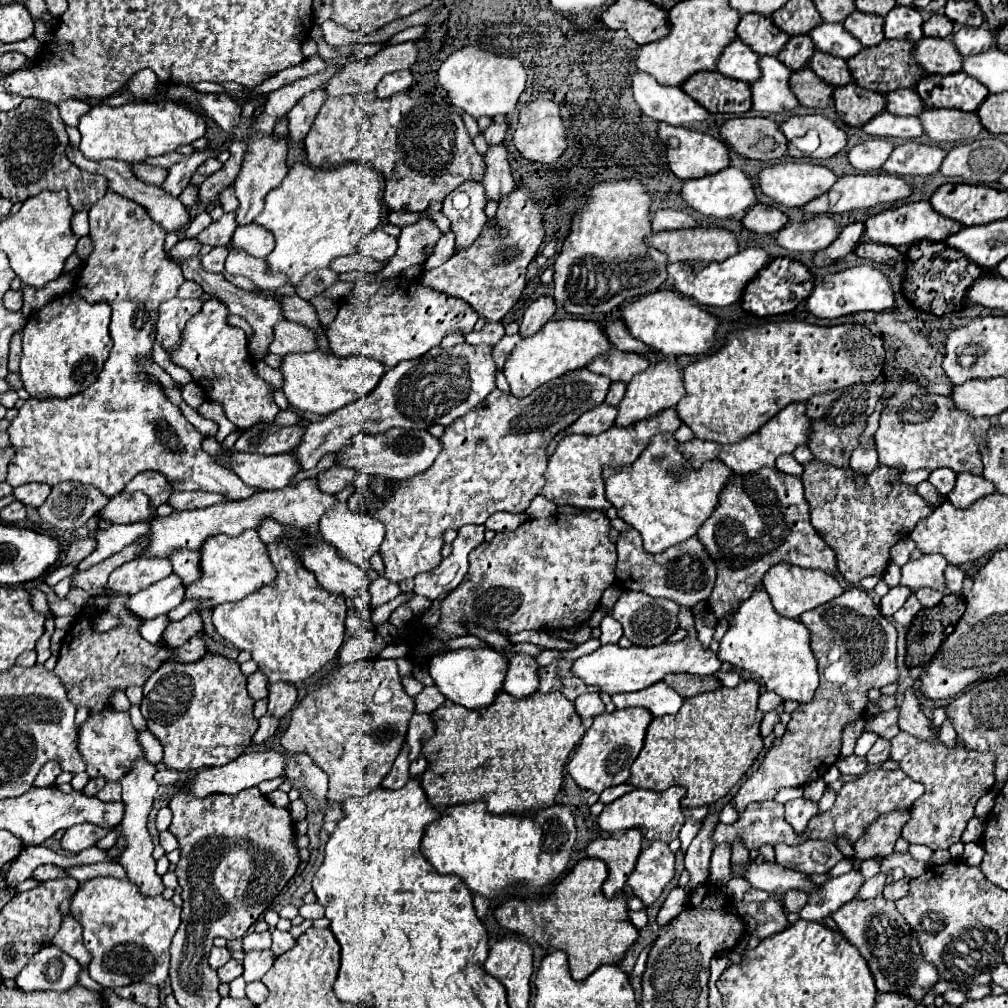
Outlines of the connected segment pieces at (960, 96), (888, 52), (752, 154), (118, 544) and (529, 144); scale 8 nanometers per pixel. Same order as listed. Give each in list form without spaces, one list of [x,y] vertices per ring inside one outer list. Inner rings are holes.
[[[954,72],[948,76],[924,76],[914,90],[926,108],[956,108],[964,112],[974,112],[988,96],[988,90],[964,72]]]
[[[882,40],[880,44],[862,48],[856,56],[848,58],[848,68],[850,68],[854,82],[866,90],[872,90],[872,92],[886,94],[886,92],[892,92],[898,88],[912,88],[924,76],[922,68],[914,62],[912,52],[914,52],[914,42]]]
[[[730,118],[720,126],[720,136],[740,156],[754,160],[782,158],[788,144],[770,118]]]
[[[136,522],[132,524],[118,524],[118,526],[110,526],[108,530],[98,530],[98,536],[96,536],[96,550],[92,552],[92,556],[84,558],[80,564],[78,564],[78,572],[84,572],[96,564],[100,564],[102,560],[106,560],[108,556],[120,552],[126,544],[132,544],[136,542],[138,536],[146,534],[150,529],[149,522]]]
[[[534,100],[526,104],[520,110],[514,146],[528,160],[544,164],[554,162],[566,148],[564,126],[556,104],[546,100]]]

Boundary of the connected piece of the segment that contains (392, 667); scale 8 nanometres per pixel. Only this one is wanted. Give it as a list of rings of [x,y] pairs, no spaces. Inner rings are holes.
[[[366,658],[356,664],[342,666],[320,690],[308,694],[296,704],[290,726],[282,736],[282,746],[284,750],[306,752],[328,774],[328,802],[340,802],[348,796],[366,796],[372,792],[372,788],[380,786],[384,776],[390,772],[394,758],[406,740],[408,720],[412,718],[414,710],[414,698],[410,698],[402,686],[396,660]]]

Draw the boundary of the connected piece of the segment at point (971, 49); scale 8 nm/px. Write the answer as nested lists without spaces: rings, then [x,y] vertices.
[[[962,26],[952,34],[952,42],[962,56],[970,56],[970,54],[988,50],[994,44],[994,36],[992,36],[992,30],[986,30],[984,26],[980,28]]]

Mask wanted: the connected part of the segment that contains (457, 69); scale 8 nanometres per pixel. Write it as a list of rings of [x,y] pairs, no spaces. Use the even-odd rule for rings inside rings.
[[[466,46],[450,54],[440,66],[438,78],[440,86],[448,92],[452,104],[474,118],[508,116],[510,112],[514,112],[526,84],[526,72],[516,58],[490,54],[476,46]]]

